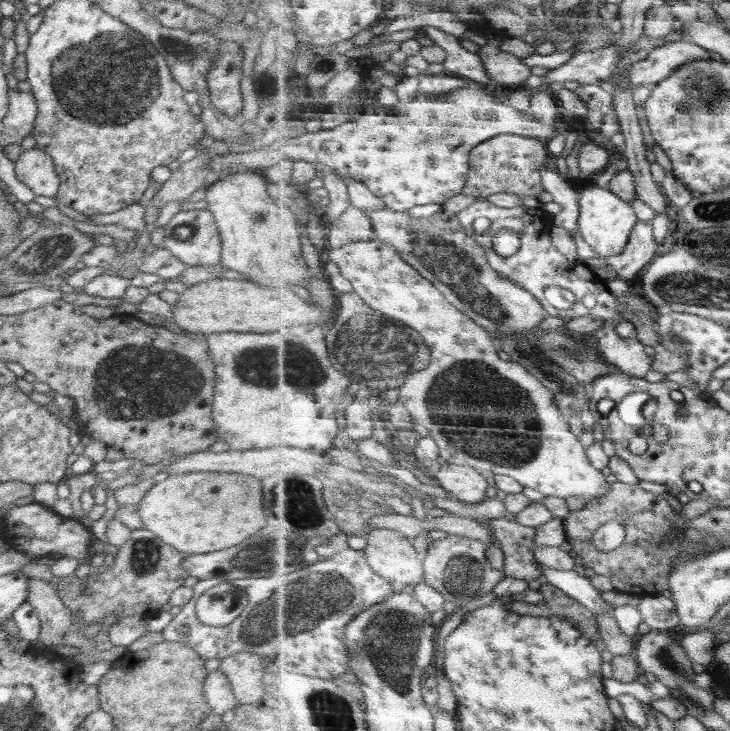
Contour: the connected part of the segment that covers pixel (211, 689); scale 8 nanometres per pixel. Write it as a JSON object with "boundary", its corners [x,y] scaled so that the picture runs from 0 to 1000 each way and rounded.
{"boundary":[[[297,917],[285,922],[278,936],[279,949],[293,977],[307,977],[327,962],[312,927]]]}

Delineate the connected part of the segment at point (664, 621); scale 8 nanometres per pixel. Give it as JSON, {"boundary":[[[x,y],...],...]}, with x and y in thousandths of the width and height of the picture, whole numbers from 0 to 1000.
{"boundary":[[[918,813],[881,815],[875,834],[895,862],[926,863],[937,854],[927,824]]]}

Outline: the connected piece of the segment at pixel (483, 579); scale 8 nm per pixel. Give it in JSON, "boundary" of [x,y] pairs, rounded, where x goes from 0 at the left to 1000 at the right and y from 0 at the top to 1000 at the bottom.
{"boundary":[[[619,732],[597,740],[588,750],[582,766],[582,789],[579,796],[597,804],[611,824],[619,824],[626,833],[644,826],[647,821],[677,811],[678,804],[697,789],[688,778],[679,778],[670,766],[670,744],[660,739]]]}

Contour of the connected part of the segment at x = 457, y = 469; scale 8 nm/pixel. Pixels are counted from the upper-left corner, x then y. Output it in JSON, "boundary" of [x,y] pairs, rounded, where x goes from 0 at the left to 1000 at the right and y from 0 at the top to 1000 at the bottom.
{"boundary":[[[607,632],[597,657],[618,679],[636,687],[659,688],[668,683],[667,648],[652,639]]]}

